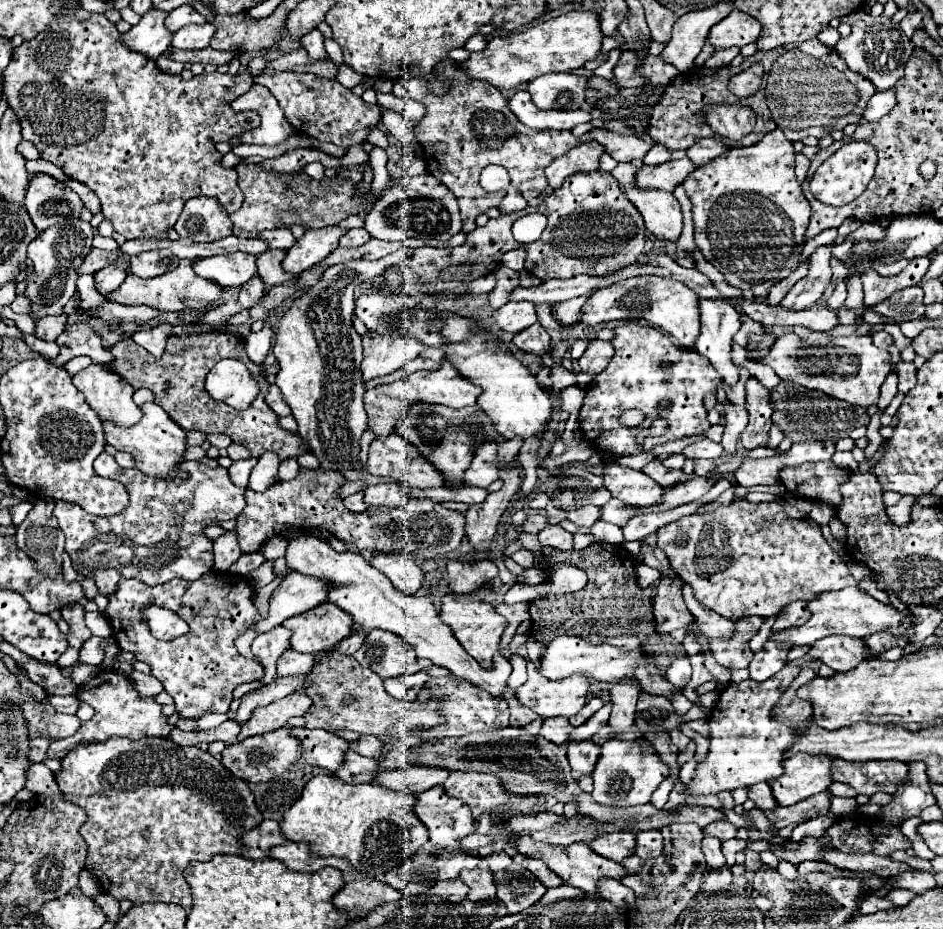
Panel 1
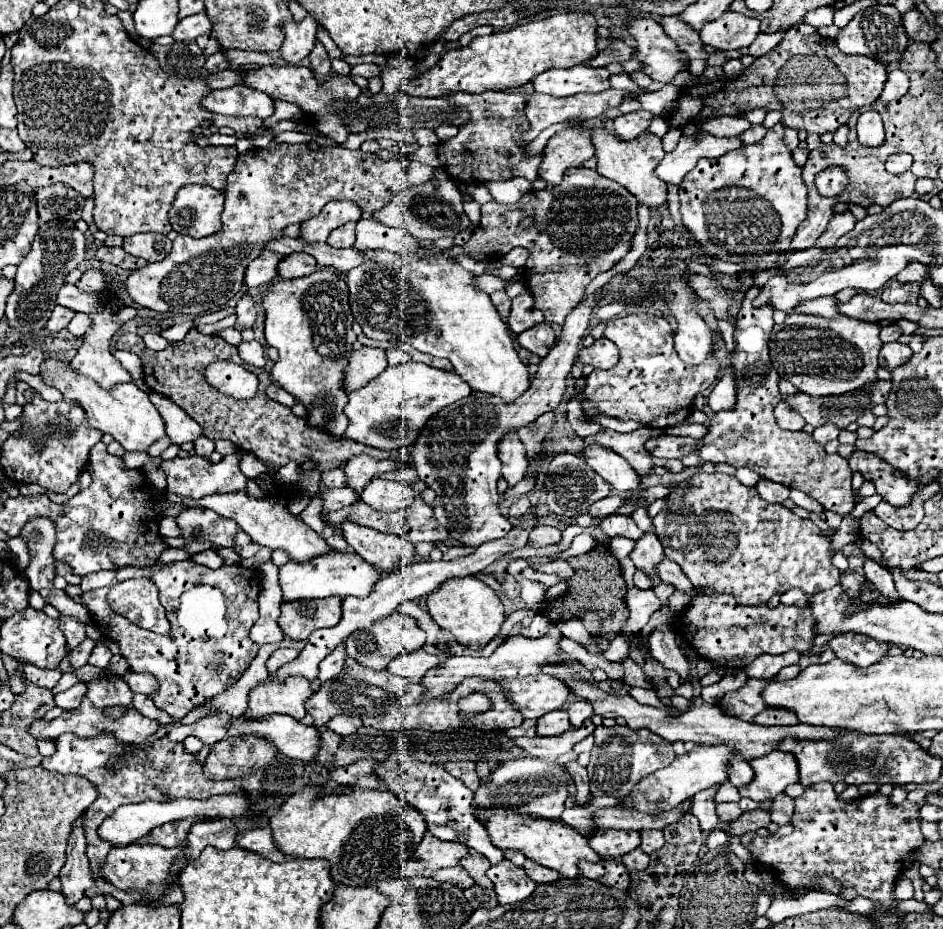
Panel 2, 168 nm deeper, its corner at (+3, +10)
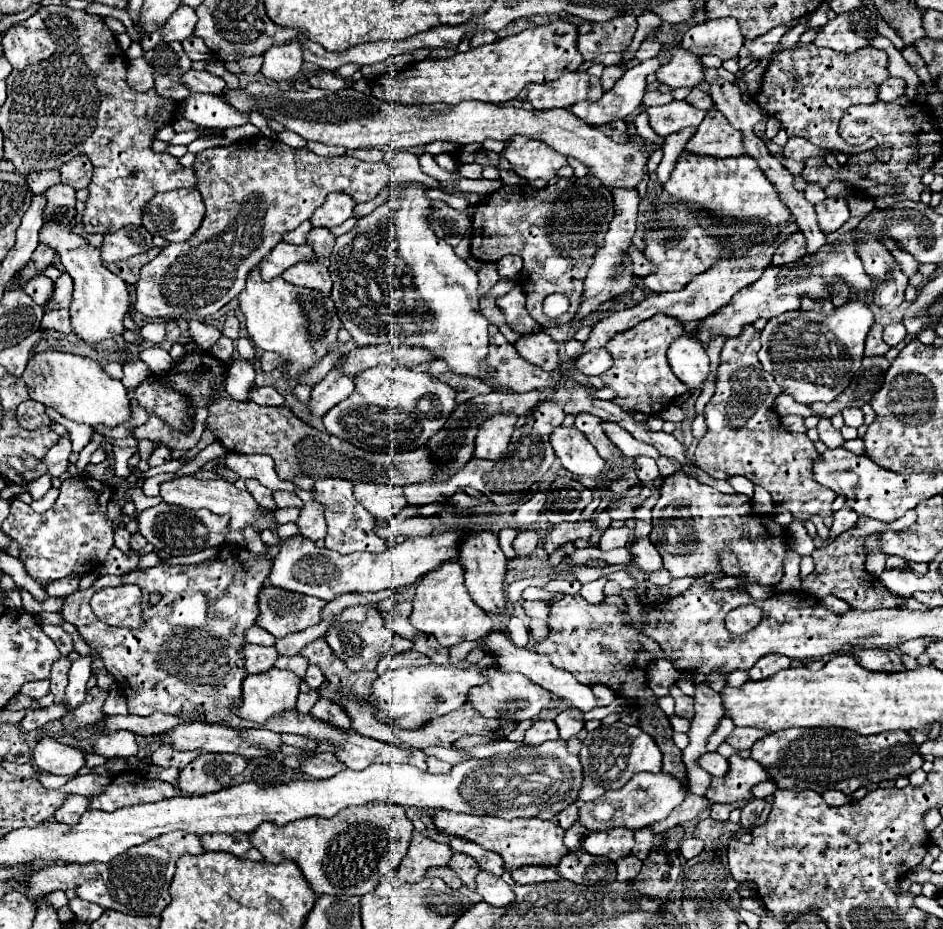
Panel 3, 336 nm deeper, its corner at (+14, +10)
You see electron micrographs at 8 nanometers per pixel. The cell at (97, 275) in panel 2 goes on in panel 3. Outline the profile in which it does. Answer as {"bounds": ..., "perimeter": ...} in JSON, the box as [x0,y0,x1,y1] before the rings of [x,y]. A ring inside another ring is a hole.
{"bounds":[46,273,72,311],"perimeter":[[[62,273],[58,277],[58,281],[54,281],[54,293],[50,297],[50,301],[46,303],[46,311],[50,309],[68,309],[72,301],[72,279],[68,273]]]}

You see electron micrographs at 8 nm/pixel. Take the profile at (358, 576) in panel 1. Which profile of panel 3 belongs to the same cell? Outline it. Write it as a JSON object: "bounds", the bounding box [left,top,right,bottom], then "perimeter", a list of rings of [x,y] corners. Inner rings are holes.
{"bounds":[160,477,276,547],"perimeter":[[[180,477],[180,479],[172,479],[166,483],[160,483],[160,497],[170,503],[170,505],[180,505],[186,509],[208,509],[212,513],[228,513],[230,519],[230,533],[226,537],[226,543],[236,543],[240,547],[244,547],[244,537],[242,537],[242,529],[246,525],[252,525],[256,531],[262,529],[276,529],[274,523],[274,513],[270,511],[262,511],[258,507],[258,503],[252,499],[252,495],[246,489],[238,489],[236,485],[224,481],[224,479],[196,479],[196,477]],[[260,511],[264,515],[260,515]]]}

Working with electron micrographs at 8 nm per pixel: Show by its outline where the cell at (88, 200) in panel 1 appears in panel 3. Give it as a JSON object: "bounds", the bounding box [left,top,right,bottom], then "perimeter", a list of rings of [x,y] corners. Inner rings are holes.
{"bounds":[60,155,92,189],"perimeter":[[[76,155],[72,161],[60,167],[60,177],[66,185],[72,185],[74,189],[88,187],[92,181],[92,163],[84,155]]]}

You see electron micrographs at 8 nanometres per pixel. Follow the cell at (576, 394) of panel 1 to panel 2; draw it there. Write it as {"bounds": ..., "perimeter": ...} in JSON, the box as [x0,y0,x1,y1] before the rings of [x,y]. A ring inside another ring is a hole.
{"bounds":[411,291,599,547],"perimeter":[[[599,291],[589,295],[569,313],[559,341],[551,347],[547,357],[541,359],[539,371],[531,379],[531,391],[527,391],[523,399],[507,405],[493,395],[471,393],[469,397],[463,397],[435,413],[415,439],[411,459],[419,477],[437,493],[433,503],[435,519],[447,527],[449,535],[459,543],[479,547],[485,541],[505,537],[513,527],[499,509],[499,503],[503,501],[503,495],[497,491],[497,479],[501,477],[501,463],[497,457],[499,441],[509,431],[517,431],[535,421],[539,415],[557,409],[567,389],[565,381],[571,373],[575,353],[579,351],[579,339],[585,337],[589,317],[597,303]]]}

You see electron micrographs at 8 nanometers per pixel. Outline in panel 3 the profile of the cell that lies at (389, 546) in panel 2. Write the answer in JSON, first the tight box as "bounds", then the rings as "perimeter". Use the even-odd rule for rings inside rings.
{"bounds":[314,479,386,555],"perimeter":[[[316,479],[314,483],[314,501],[324,505],[324,517],[328,523],[328,535],[326,535],[326,549],[338,551],[342,555],[354,553],[354,551],[370,551],[380,553],[386,549],[386,541],[374,533],[374,517],[354,499],[352,495],[352,483],[346,479]]]}

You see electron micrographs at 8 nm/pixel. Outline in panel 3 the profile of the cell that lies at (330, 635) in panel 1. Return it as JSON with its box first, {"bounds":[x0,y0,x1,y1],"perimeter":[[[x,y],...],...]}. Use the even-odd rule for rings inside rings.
{"bounds":[256,585,326,639],"perimeter":[[[264,585],[258,593],[258,619],[256,625],[272,633],[276,639],[302,631],[320,623],[326,601],[284,591],[274,585]]]}

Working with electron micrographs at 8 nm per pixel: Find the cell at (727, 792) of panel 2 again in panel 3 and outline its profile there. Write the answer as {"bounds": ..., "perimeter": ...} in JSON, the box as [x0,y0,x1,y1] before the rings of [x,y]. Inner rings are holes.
{"bounds":[652,793,710,833],"perimeter":[[[688,793],[686,799],[668,815],[668,819],[664,819],[664,821],[652,825],[652,831],[654,831],[654,833],[664,833],[664,831],[668,831],[668,829],[672,829],[672,827],[676,827],[676,825],[682,825],[682,823],[686,823],[686,821],[692,821],[692,819],[698,817],[708,805],[710,805],[708,799],[698,797],[698,795],[694,795],[694,793]]]}

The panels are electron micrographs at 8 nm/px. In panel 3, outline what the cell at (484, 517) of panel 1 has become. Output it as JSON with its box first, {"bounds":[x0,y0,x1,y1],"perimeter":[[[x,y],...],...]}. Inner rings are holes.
{"bounds":[474,413,518,461],"perimeter":[[[496,413],[488,423],[482,423],[474,443],[474,457],[496,461],[508,449],[510,435],[518,417],[514,413]]]}

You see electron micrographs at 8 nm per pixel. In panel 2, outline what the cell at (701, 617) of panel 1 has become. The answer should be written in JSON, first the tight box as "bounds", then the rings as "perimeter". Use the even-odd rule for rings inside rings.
{"bounds":[659,559,697,599],"perimeter":[[[665,559],[663,563],[659,563],[659,581],[675,585],[675,587],[677,587],[677,591],[691,595],[693,599],[697,597],[697,595],[693,595],[693,593],[695,593],[695,589],[691,587],[691,583],[689,583],[687,575],[681,571],[681,567],[679,567],[675,561]]]}

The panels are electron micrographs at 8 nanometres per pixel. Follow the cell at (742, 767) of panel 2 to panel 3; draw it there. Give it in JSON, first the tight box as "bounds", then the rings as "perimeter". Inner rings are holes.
{"bounds":[698,753,728,777],"perimeter":[[[704,753],[704,755],[698,759],[698,765],[700,765],[704,771],[708,771],[710,775],[716,775],[716,777],[726,775],[726,771],[728,771],[728,761],[726,761],[724,757],[720,757],[718,753]]]}

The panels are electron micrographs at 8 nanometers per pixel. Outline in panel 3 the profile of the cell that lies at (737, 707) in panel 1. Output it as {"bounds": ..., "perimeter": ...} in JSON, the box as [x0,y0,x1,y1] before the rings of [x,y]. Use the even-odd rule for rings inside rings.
{"bounds":[578,773,686,831],"perimeter":[[[638,773],[634,775],[626,787],[618,791],[606,791],[592,803],[582,803],[578,821],[588,829],[588,831],[606,831],[614,827],[626,827],[632,831],[644,829],[656,821],[662,821],[668,817],[668,813],[678,807],[686,797],[684,787],[680,787],[678,779],[672,779],[666,773]],[[600,809],[606,809],[606,815],[600,815]]]}

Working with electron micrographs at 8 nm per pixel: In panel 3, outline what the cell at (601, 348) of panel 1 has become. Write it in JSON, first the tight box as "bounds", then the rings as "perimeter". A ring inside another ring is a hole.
{"bounds":[576,349,612,375],"perimeter":[[[592,349],[576,361],[576,369],[584,375],[602,375],[612,367],[612,355],[606,349]]]}

